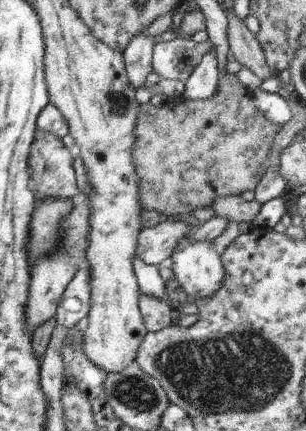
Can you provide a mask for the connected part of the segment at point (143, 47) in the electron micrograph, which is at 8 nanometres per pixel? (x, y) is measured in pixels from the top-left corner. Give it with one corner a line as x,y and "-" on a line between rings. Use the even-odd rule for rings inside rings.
145,31
136,34
121,51
125,74
134,91
145,86
144,77
153,71
151,53
154,43
152,37
145,35

